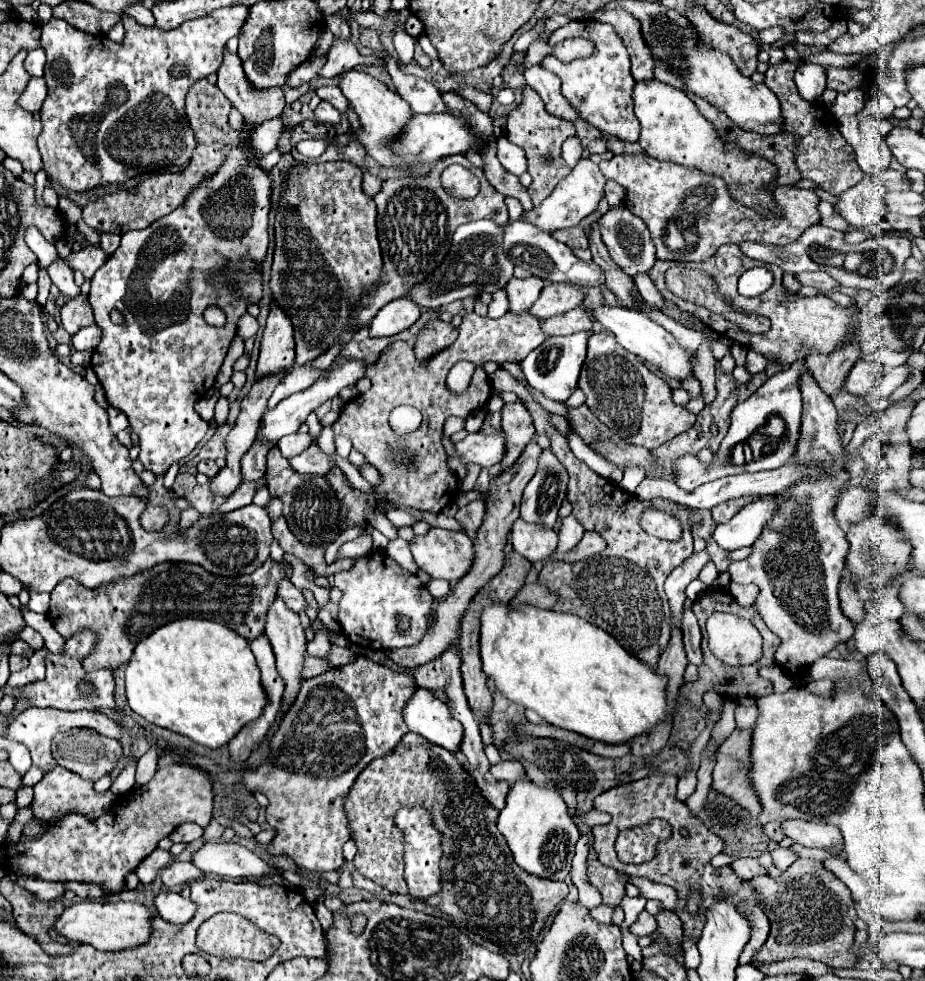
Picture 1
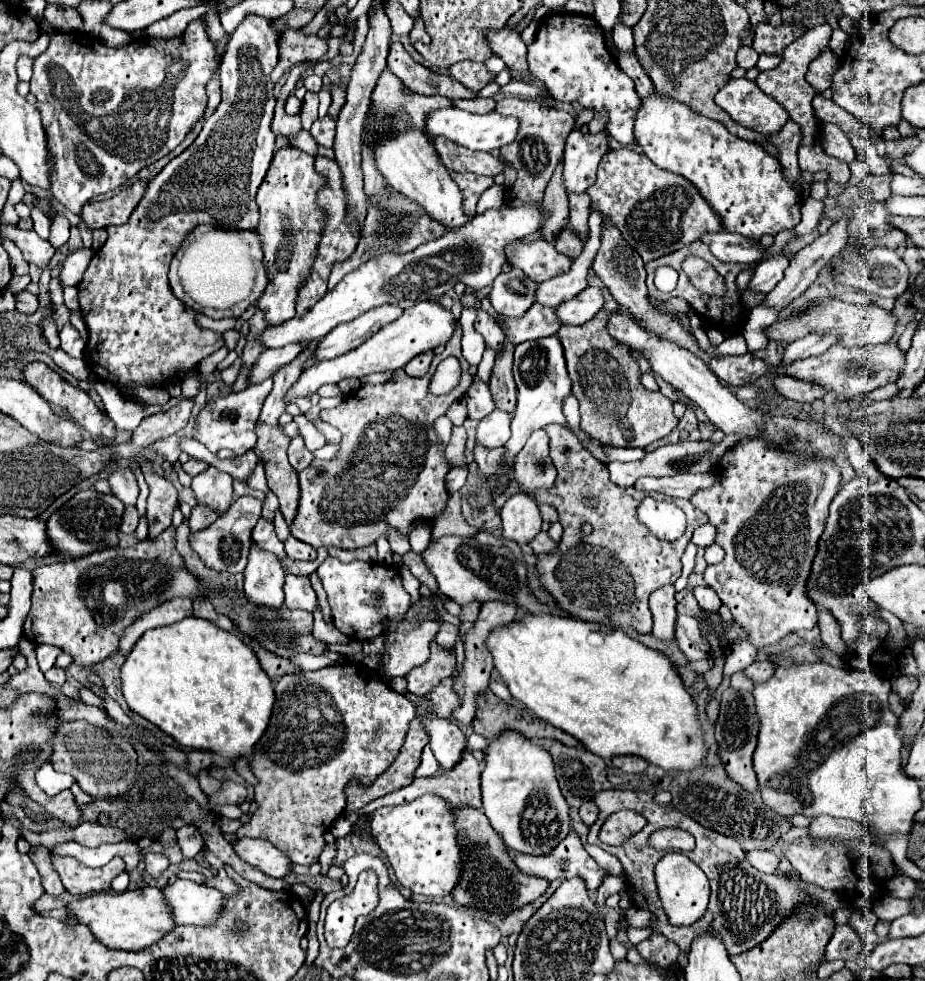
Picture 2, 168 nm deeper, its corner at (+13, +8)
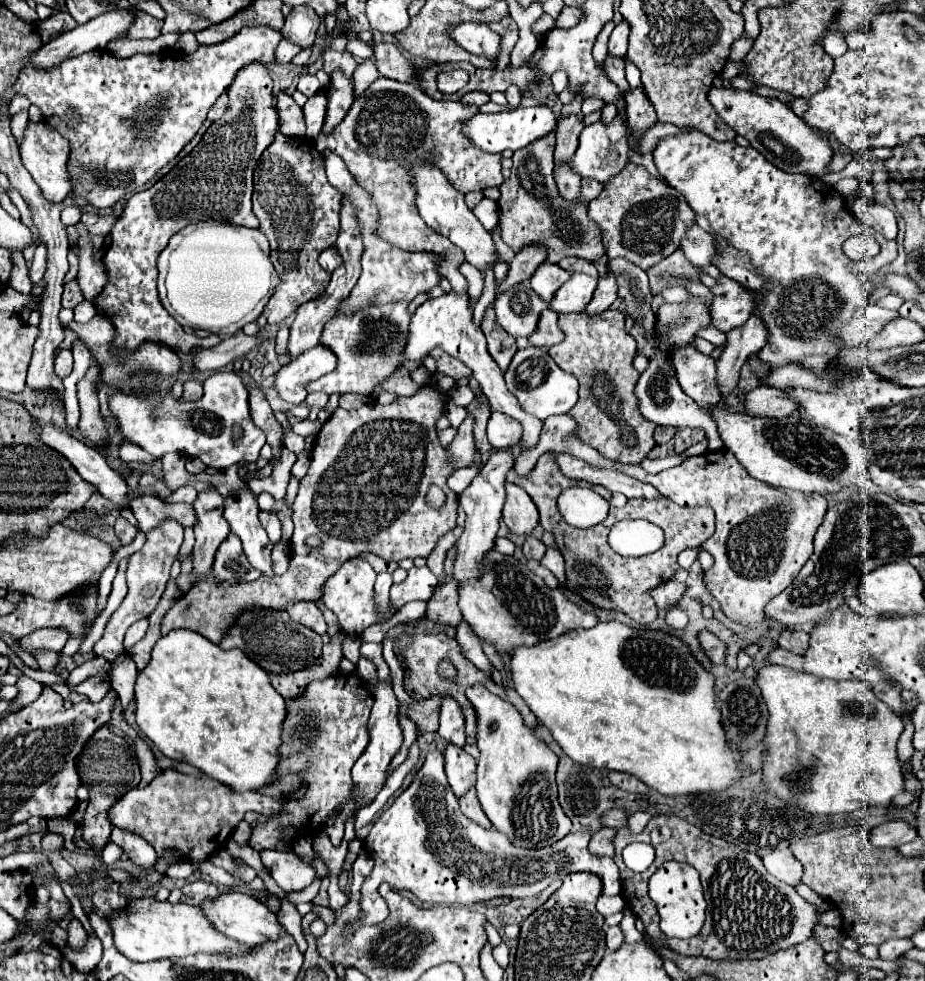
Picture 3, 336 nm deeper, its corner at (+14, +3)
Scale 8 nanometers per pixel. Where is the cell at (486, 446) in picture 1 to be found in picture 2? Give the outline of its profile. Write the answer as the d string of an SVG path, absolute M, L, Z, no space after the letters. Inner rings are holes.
M493 410L489 416L485 416L477 426L477 444L485 448L499 448L509 438L509 424L511 414Z

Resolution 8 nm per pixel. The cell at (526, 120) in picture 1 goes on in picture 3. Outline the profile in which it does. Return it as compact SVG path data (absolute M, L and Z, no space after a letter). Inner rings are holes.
M556 131L536 139L524 149L514 151L512 175L510 181L504 181L500 185L502 195L498 199L500 205L498 225L502 231L502 241L514 251L522 249L528 243L544 245L548 249L548 259L546 259L548 263L558 263L568 255L596 261L604 255L602 237L598 233L598 225L594 225L594 221L590 221L590 217L586 215L586 205L604 189L604 185L598 181L588 181L588 191L582 191L582 205L566 205L552 177L554 145L556 145Z

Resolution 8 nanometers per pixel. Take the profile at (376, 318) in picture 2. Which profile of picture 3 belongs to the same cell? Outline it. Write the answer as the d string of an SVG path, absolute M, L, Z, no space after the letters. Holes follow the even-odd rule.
M316 345L312 349L308 349L306 353L302 353L302 357L294 359L292 363L284 365L278 373L276 373L276 391L278 395L292 403L292 405L300 405L308 391L306 385L330 371L334 371L338 359L334 355L334 351L330 351L324 345Z

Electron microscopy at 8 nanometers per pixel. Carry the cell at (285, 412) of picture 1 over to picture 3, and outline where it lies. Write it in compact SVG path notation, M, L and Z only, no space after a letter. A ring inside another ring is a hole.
M444 293L442 297L436 299L428 299L426 303L422 303L412 319L410 319L410 327L408 327L408 339L404 343L404 353L402 363L412 363L412 361L424 361L428 357L428 353L440 347L442 351L446 351L452 357L458 357L462 363L466 363L472 371L474 371L474 379L480 383L482 393L488 397L492 411L500 411L504 415L510 415L512 419L518 419L524 433L522 433L522 441L520 441L520 449L522 453L534 449L534 445L540 439L540 431L542 431L542 421L538 421L536 417L532 417L530 413L526 413L520 405L518 399L506 389L504 377L496 365L496 361L492 361L488 349L486 349L486 337L484 333L472 323L472 305L468 295L456 295L456 293Z

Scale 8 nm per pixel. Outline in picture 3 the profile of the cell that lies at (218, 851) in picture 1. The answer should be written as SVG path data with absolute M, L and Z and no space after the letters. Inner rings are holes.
M264 849L260 851L260 859L264 867L272 873L276 885L286 893L302 891L316 879L314 869L308 863L304 863L300 857L296 857L292 851Z

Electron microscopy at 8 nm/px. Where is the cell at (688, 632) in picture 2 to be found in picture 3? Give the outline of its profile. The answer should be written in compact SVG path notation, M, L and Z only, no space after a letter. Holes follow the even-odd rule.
M700 631L698 633L698 641L702 645L702 651L706 653L706 657L712 661L712 665L722 665L724 657L726 657L726 643L722 643L716 635L712 635L710 631Z

